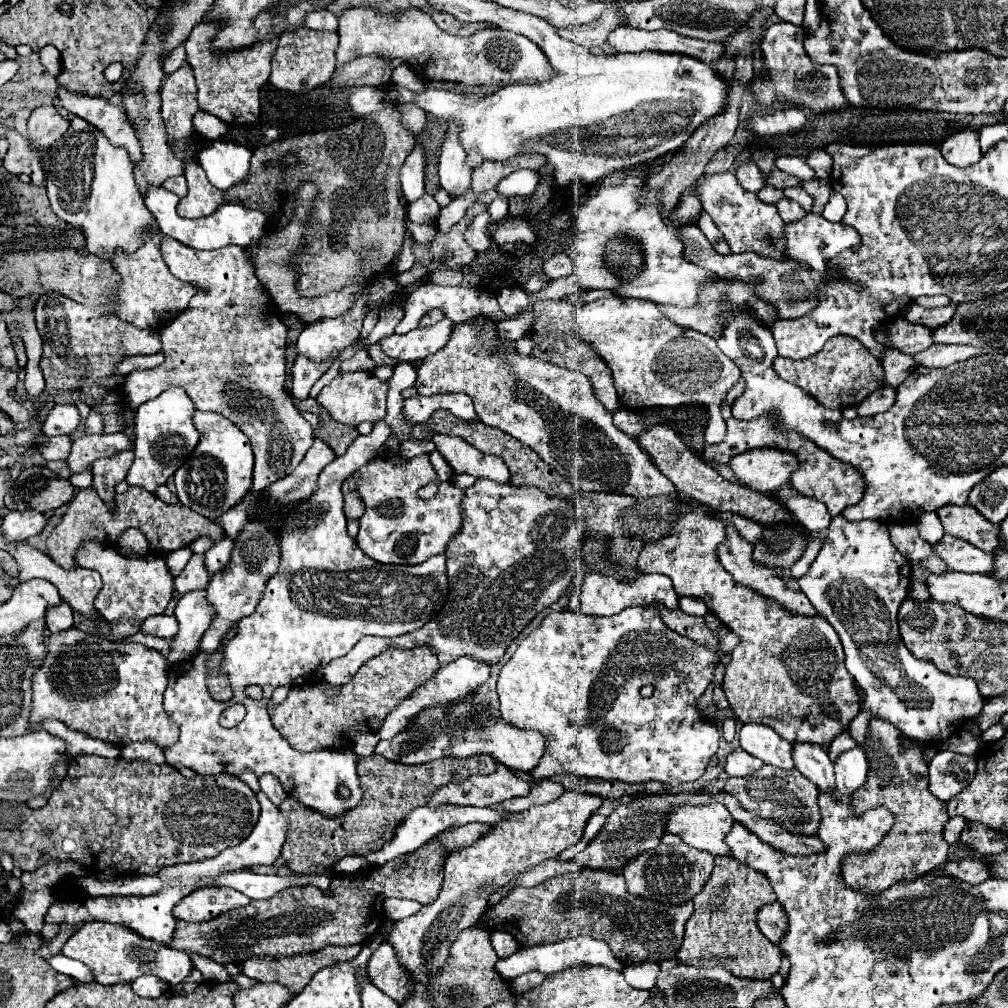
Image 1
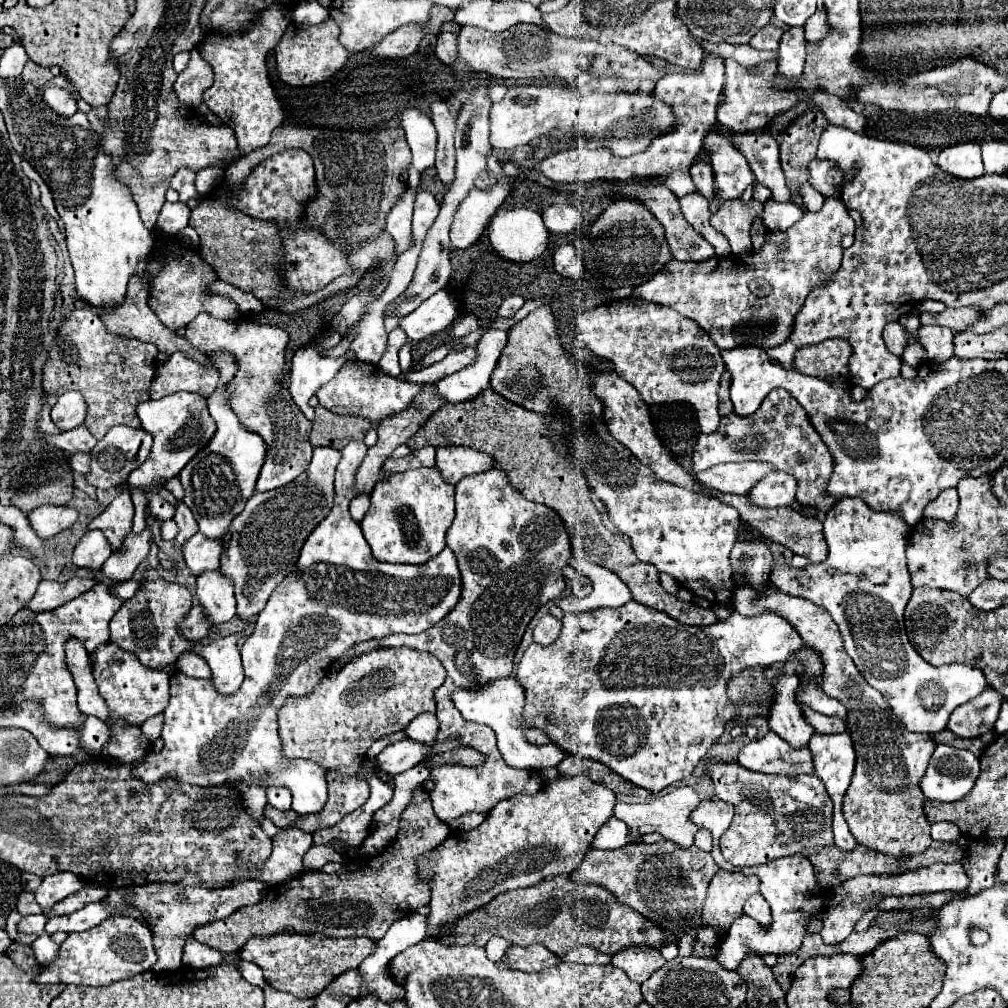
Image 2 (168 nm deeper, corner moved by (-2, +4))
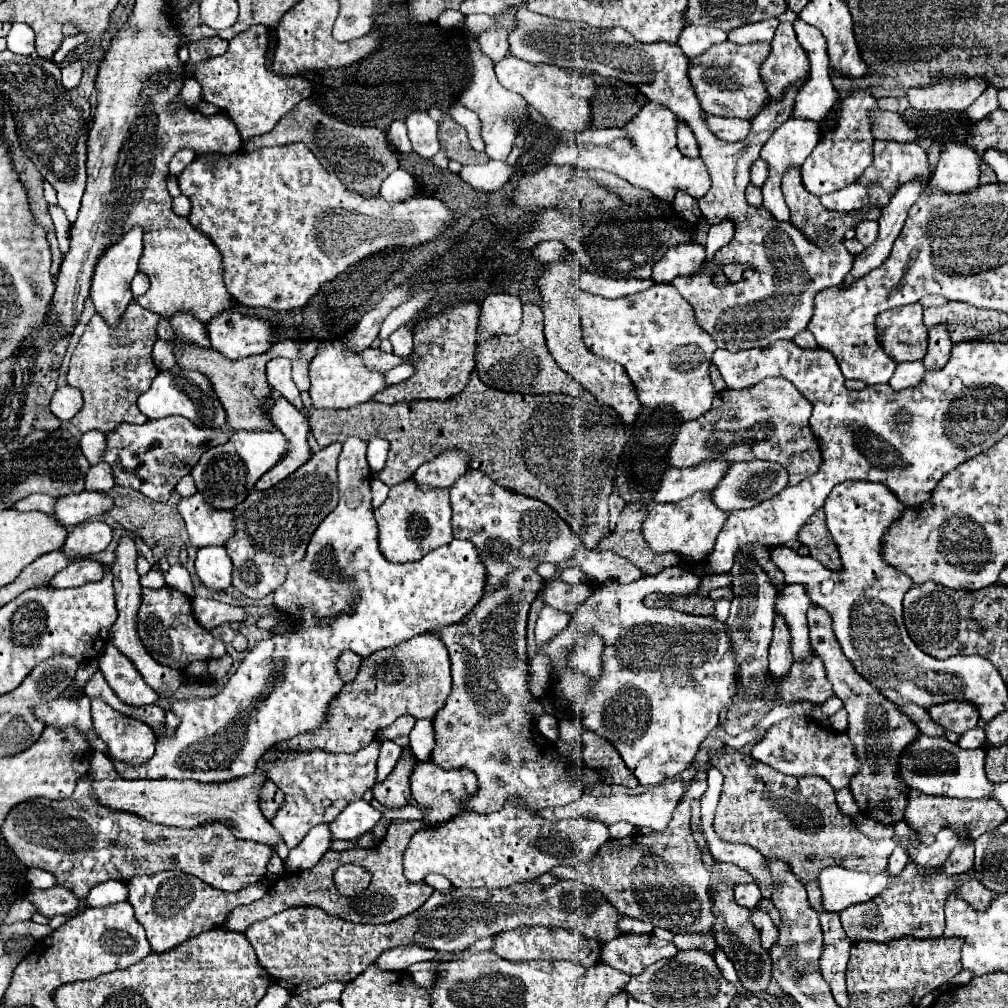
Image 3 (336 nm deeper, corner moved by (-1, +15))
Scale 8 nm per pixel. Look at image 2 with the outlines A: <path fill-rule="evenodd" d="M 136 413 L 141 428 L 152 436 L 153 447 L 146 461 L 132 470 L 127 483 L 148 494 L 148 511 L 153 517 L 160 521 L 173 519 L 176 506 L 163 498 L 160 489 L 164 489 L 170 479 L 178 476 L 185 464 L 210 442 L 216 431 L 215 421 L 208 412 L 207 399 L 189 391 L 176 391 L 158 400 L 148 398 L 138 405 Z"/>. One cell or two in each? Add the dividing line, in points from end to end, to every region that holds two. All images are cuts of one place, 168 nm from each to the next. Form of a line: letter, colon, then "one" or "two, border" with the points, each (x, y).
A: one

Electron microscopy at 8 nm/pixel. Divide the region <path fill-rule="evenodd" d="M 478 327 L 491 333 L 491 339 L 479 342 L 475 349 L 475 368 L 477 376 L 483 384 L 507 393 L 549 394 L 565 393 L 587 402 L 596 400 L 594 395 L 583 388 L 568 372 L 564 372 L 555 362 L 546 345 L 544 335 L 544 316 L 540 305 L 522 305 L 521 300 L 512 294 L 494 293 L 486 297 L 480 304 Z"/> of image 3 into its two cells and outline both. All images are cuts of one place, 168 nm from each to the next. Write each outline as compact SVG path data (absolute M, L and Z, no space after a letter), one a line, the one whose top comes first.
M494 293L480 304L478 327L491 333L491 337L516 334L522 326L522 302L512 294Z
M522 305L522 326L516 334L492 337L489 340L479 342L475 349L475 368L477 376L483 384L502 390L507 393L520 394L549 394L565 393L575 398L582 398L587 402L596 400L594 395L583 388L579 382L573 379L568 372L564 372L555 362L546 345L544 335L544 316L540 305Z

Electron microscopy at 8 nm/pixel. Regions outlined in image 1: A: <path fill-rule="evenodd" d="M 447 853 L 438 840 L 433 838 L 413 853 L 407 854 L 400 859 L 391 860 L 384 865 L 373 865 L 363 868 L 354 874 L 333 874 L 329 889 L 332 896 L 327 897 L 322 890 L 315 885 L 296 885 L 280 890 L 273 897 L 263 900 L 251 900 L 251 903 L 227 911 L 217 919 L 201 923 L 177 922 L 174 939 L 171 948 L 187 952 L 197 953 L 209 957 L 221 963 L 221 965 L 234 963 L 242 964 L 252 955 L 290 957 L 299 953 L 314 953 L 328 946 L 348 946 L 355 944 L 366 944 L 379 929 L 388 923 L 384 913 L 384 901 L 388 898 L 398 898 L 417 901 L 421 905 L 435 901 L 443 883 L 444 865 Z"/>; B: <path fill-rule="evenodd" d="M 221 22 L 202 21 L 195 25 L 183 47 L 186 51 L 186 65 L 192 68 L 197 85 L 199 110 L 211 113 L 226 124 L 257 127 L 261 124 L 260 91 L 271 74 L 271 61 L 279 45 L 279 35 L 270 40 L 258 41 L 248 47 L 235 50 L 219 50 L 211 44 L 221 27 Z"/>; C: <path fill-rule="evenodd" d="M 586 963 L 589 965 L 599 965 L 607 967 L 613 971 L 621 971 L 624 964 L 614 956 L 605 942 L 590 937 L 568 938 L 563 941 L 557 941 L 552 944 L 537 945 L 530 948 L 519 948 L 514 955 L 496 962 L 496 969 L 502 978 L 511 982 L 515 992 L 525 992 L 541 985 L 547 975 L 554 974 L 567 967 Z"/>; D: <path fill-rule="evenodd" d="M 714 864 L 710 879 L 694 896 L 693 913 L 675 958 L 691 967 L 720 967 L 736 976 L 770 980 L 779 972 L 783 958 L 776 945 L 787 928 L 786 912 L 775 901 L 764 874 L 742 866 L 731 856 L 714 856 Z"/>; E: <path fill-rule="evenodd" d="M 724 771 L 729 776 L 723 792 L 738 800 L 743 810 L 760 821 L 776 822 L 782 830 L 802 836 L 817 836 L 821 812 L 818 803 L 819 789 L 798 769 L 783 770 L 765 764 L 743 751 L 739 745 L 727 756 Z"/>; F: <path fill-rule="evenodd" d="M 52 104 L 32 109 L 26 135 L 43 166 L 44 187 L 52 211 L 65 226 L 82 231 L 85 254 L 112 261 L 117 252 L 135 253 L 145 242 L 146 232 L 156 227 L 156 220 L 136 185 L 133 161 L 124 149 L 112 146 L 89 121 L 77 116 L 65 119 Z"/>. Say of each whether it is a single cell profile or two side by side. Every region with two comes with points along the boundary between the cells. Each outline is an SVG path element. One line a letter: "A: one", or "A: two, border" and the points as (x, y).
A: one
B: one
C: two, border (546, 975), (538, 970), (529, 970), (519, 974), (510, 981)
D: two, border (774, 900), (764, 903), (755, 912), (754, 921), (757, 928), (775, 945)
E: two, border (764, 766), (746, 776), (729, 778)
F: two, border (70, 119), (65, 132), (59, 138), (47, 147), (36, 151)

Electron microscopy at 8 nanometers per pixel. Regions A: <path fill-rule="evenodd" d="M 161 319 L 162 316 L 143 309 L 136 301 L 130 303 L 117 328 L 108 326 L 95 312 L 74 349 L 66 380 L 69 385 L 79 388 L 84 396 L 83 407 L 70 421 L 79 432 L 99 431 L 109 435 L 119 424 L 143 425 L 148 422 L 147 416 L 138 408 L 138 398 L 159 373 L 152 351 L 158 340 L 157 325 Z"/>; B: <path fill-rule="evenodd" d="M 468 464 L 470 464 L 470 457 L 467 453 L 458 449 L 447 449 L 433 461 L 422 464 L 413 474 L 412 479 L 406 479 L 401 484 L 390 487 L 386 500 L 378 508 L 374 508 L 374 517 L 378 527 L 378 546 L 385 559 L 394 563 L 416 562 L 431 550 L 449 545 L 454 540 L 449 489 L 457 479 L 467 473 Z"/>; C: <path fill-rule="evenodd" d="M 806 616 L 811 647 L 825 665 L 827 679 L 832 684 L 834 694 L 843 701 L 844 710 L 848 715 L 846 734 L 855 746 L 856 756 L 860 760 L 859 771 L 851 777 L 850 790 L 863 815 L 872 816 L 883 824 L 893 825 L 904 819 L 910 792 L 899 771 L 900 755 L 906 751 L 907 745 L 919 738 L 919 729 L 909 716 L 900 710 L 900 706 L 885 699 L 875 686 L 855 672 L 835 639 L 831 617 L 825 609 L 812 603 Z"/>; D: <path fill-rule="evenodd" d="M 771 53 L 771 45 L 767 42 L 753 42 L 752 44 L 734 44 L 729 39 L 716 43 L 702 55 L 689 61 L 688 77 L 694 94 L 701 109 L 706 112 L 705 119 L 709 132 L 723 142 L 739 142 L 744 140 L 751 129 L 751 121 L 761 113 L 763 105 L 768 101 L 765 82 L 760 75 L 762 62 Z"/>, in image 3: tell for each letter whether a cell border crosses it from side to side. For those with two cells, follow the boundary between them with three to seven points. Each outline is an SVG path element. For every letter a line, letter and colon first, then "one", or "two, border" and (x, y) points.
A: one
B: two, border (411, 479), (424, 490), (435, 487), (446, 487), (448, 489)
C: one
D: two, border (706, 114), (734, 116), (750, 121)

